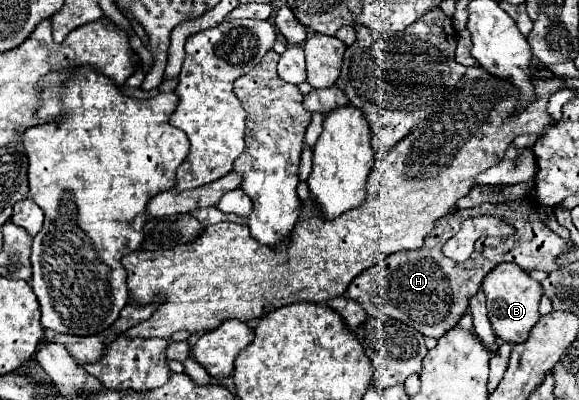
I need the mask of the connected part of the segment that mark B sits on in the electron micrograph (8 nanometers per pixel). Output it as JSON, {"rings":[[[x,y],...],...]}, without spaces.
{"rings":[[[501,263],[489,271],[489,275],[481,283],[481,291],[487,297],[487,311],[489,321],[499,339],[507,343],[521,343],[529,337],[529,331],[539,321],[539,299],[543,295],[541,283],[533,281],[519,265],[515,263]]]}

